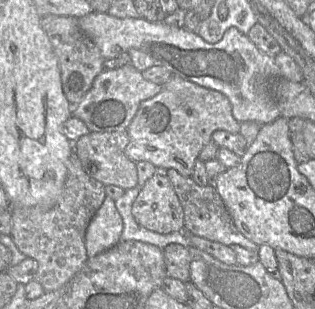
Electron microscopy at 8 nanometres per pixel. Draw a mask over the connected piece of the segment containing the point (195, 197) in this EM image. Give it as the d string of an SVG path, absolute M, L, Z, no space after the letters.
M172 168L165 171L165 174L172 183L183 208L184 231L190 235L204 237L224 245L239 245L257 251L259 245L245 237L235 226L216 187L210 185L199 186L191 177L184 177L177 170Z

